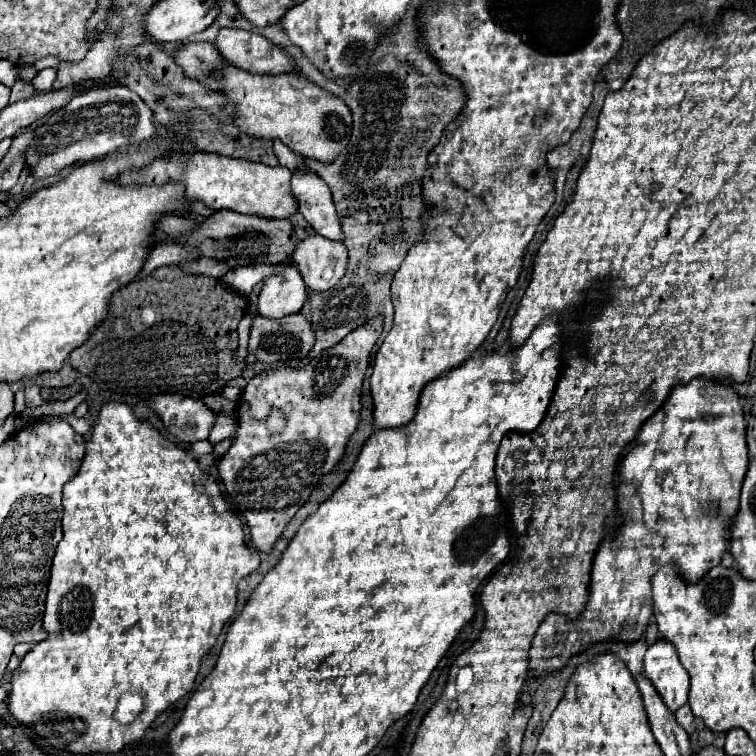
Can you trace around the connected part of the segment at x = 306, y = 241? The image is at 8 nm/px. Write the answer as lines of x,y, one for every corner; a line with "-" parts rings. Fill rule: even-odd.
305,231
305,237
295,247
293,261
297,263
301,277
303,277
309,291
327,291
333,285
337,285
339,279
345,275
347,251
345,251
345,245
341,241
329,241
329,239
321,237
319,233

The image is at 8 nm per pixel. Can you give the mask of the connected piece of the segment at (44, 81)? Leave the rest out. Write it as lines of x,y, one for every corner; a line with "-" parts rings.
43,69
37,73
37,77
33,79
33,87
39,91
47,91
53,87
53,81
57,77
57,69

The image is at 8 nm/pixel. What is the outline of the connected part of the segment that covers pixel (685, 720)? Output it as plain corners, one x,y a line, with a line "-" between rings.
683,705
681,709
677,709
675,715
677,715
677,723
679,723
687,733
693,733
693,731
695,731
695,717
693,717
689,705

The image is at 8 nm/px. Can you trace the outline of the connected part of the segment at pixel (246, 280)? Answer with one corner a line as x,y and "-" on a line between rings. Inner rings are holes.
241,265
241,267
229,269
221,279
225,281
225,285
229,285
229,289
237,289
237,293
249,295
253,285
261,283
275,269
279,267
277,265

